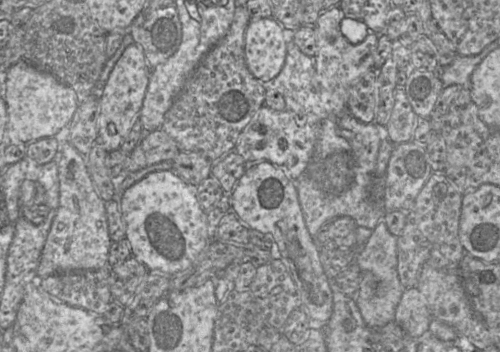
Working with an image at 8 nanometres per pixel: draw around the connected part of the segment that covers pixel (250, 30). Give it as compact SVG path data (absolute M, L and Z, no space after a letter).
M273 17L249 21L244 38L245 62L261 83L268 83L281 71L291 34Z

